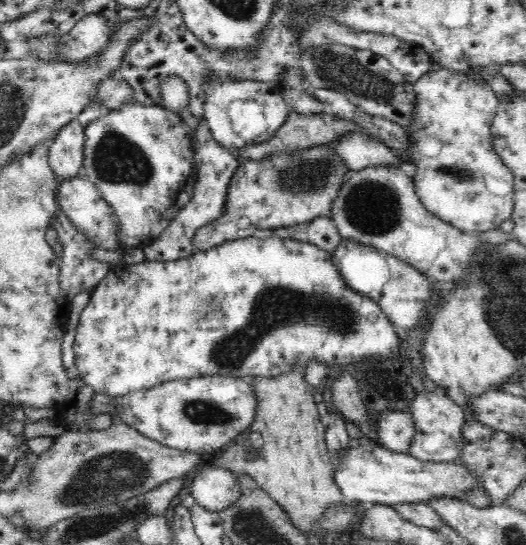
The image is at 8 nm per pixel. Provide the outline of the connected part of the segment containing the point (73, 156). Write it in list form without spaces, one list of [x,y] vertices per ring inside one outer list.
[[[78,118],[61,127],[50,143],[48,162],[64,180],[82,175],[86,135]]]

